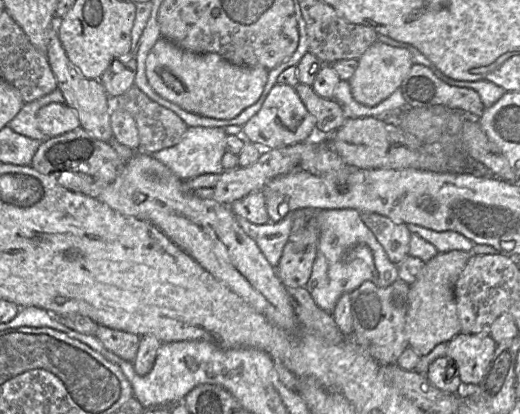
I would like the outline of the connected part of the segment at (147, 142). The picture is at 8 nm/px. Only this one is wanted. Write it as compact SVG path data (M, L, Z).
M134 85L124 94L111 99L115 107L125 110L135 120L140 152L152 154L175 146L188 129L177 114L151 100Z

